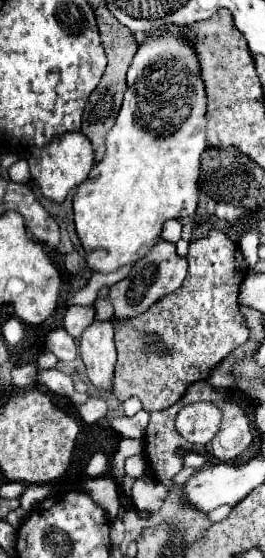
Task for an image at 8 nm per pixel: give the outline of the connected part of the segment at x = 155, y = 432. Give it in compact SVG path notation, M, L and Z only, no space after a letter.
M196 383L188 393L172 407L150 413L150 423L146 429L146 457L148 465L154 471L154 477L162 483L168 483L168 477L174 477L182 469L182 455L176 453L176 427L174 419L186 403L204 401L204 383Z

